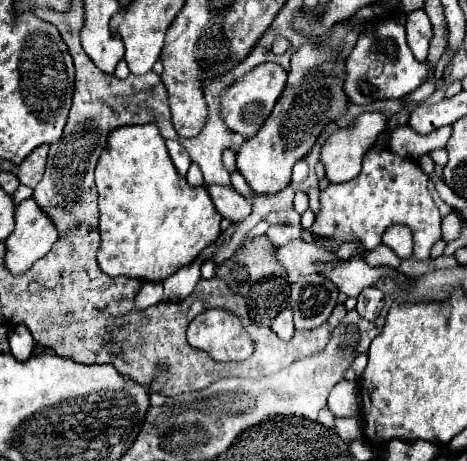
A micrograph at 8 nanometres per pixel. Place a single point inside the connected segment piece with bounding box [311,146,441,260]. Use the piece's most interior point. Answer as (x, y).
(390, 190)

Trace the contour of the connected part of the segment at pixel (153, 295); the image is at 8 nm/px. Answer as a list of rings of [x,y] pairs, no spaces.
[[[145,282],[139,294],[135,296],[135,310],[145,310],[163,300],[163,286],[157,282]]]

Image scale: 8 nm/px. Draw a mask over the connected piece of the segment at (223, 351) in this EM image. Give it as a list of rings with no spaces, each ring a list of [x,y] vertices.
[[[207,310],[199,314],[187,328],[187,340],[191,346],[205,350],[211,354],[211,358],[219,362],[229,362],[229,360],[245,360],[253,352],[253,344],[247,336],[247,332],[241,328],[241,322],[235,314],[227,310]]]

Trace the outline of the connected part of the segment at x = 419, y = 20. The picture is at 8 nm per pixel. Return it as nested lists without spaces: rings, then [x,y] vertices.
[[[425,10],[411,12],[407,16],[405,28],[407,42],[413,54],[415,54],[415,58],[419,61],[426,60],[433,30],[431,30],[431,22],[429,22],[429,16],[425,14]]]

